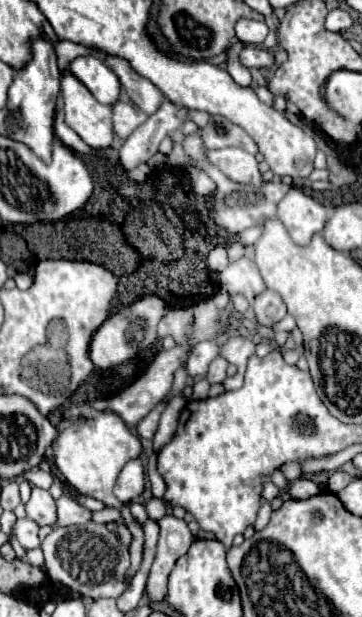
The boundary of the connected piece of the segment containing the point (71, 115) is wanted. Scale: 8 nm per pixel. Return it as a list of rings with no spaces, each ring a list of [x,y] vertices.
[[[65,70],[61,78],[61,94],[65,102],[65,124],[93,148],[111,146],[111,106],[99,104],[93,94],[85,90],[85,84],[69,70]]]

